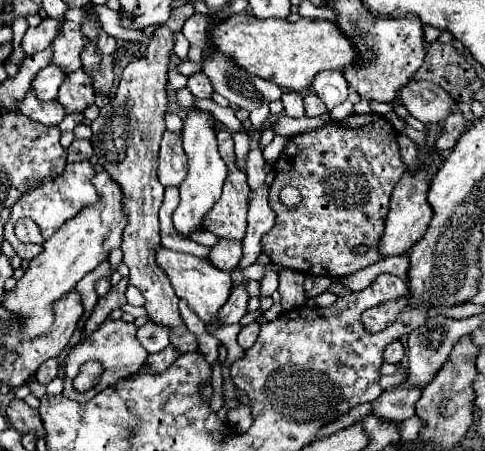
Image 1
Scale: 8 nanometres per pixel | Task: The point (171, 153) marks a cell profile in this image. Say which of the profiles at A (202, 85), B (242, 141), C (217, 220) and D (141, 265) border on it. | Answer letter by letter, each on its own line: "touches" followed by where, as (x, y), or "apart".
A: apart
B: apart
C: apart
D: touches (157, 159)

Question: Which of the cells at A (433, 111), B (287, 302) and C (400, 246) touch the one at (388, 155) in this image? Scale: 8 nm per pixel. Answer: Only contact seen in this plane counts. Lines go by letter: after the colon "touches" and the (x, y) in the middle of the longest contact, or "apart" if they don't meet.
A: apart
B: touches (294, 269)
C: touches (387, 213)

